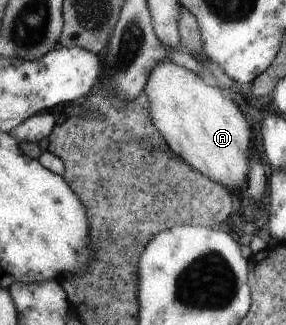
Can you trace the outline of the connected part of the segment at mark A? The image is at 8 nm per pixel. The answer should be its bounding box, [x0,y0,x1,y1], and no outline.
[144,60,255,190]

